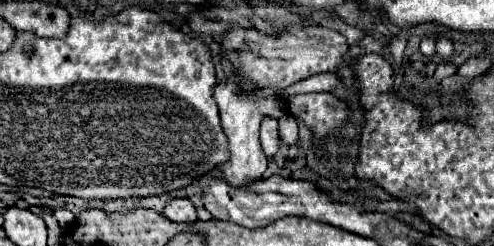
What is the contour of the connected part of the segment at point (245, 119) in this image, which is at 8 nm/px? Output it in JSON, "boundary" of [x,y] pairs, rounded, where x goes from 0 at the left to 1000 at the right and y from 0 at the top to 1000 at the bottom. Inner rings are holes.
{"boundary":[[[468,305],[451,337],[443,337],[435,354],[435,386],[431,394],[435,394],[435,419],[443,435],[451,541],[460,549],[460,573],[464,573],[464,606],[460,606],[464,614],[464,646],[447,671],[447,695],[451,695],[455,728],[468,752],[484,760],[500,728],[532,720],[532,703],[540,687],[540,630],[532,622],[528,581],[524,581],[524,500],[528,500],[528,476],[532,467],[569,476],[577,451],[573,451],[569,419],[561,411],[561,394],[545,394],[545,402],[528,402],[528,411],[488,394],[488,346],[480,346],[472,329],[480,329],[476,305]],[[476,362],[480,362],[480,378],[476,378]]]}

